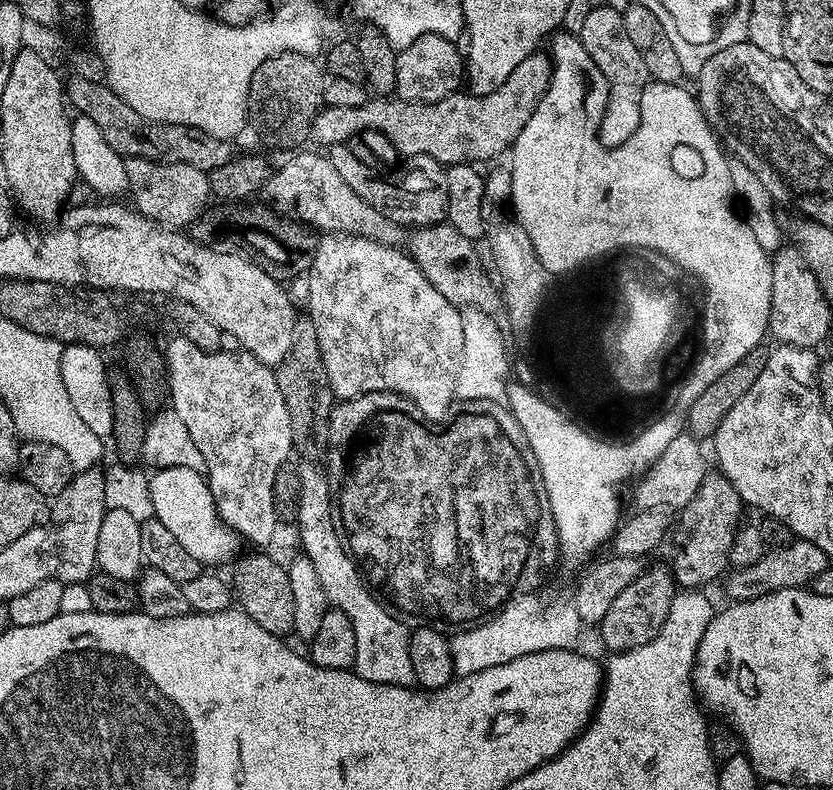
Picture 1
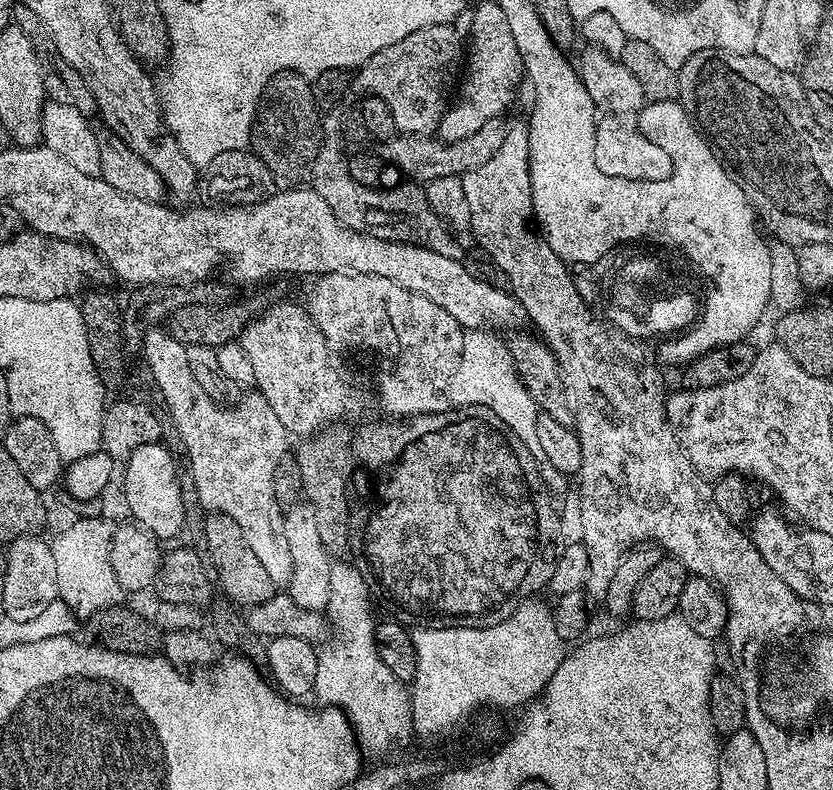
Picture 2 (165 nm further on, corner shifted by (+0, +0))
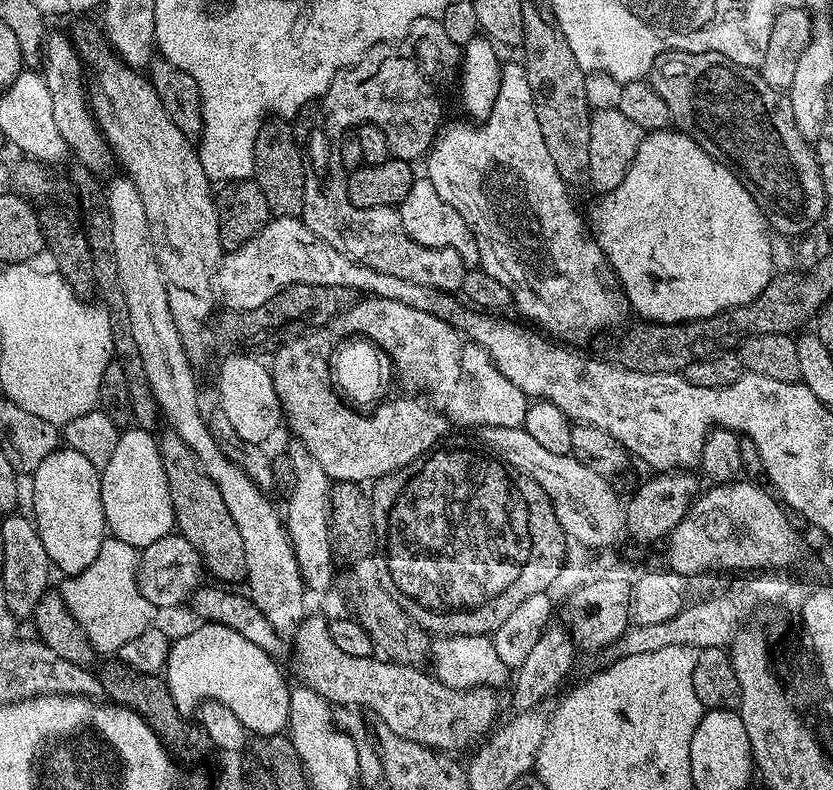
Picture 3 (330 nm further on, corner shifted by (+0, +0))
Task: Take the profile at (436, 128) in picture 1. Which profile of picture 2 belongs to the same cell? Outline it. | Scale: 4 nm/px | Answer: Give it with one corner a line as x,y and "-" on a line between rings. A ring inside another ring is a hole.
500,118
486,122
486,126
482,126
482,130
470,134
470,138
462,138
453,144
446,144
432,134
423,136
397,134
379,145
378,156
379,159
396,165
405,177
416,182
427,182
443,176
463,177
464,173
482,166
482,162
489,160
498,150
498,146
502,146
502,138
506,131
504,122

